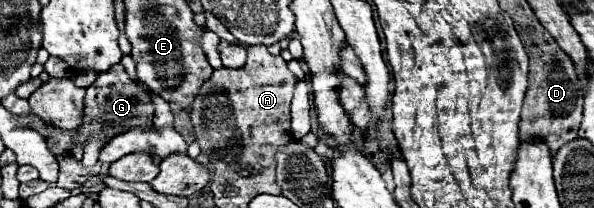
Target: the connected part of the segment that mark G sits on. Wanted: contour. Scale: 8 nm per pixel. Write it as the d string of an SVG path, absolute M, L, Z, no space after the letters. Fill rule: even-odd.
M122 64L114 66L114 70L106 74L98 74L98 80L86 88L86 110L84 110L84 122L82 130L74 130L74 134L66 134L62 130L52 130L52 136L46 138L48 148L58 154L58 152L70 152L74 138L84 138L84 144L88 142L90 136L98 136L104 142L110 138L130 130L130 128L152 128L152 118L154 118L154 104L146 92L140 90L136 82L132 82L124 70Z

